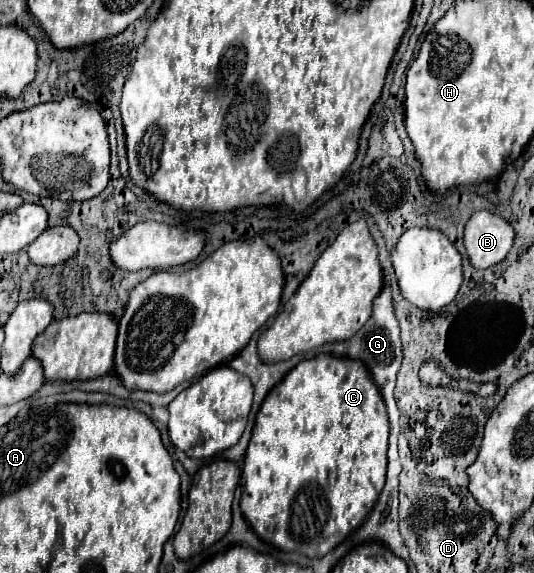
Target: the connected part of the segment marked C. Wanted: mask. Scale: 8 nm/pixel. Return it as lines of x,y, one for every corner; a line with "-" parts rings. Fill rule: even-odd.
317,355
291,369
263,401
245,453
241,511
253,531
283,551
323,557
371,513
387,473
389,419
381,391
361,361

